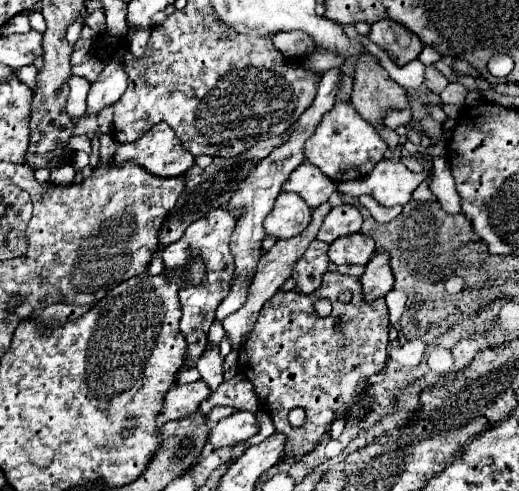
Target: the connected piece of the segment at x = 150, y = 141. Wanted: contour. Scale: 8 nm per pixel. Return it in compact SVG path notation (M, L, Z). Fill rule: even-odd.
M156 124L136 142L118 144L114 162L124 164L128 160L136 160L136 164L156 172L156 176L182 176L194 166L194 156L182 148L168 124Z

